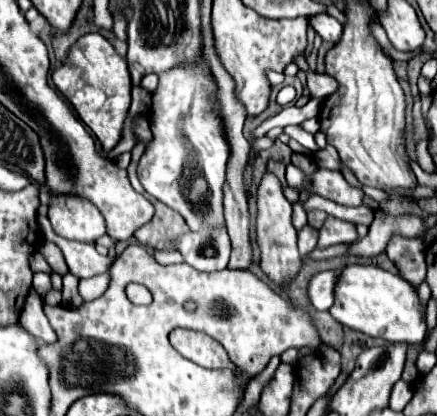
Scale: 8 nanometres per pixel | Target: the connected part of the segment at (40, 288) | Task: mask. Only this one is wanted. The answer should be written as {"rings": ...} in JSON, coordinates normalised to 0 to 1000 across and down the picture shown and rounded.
{"rings":[[[78,656],[78,680],[73,680],[73,690],[78,690],[78,700],[87,704],[87,714],[92,714],[96,733],[101,733],[101,728],[105,728],[101,719],[105,719],[110,700],[119,695],[119,680],[114,680],[114,661],[110,661],[110,656]]]}

